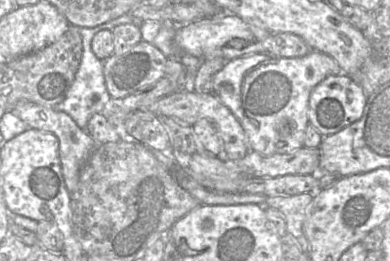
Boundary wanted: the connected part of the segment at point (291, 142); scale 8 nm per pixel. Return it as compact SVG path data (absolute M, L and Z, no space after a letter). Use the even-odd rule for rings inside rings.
M311 51L303 57L275 58L267 54L252 54L225 62L224 67L215 74L211 93L214 94L237 118L241 124L248 144L248 151L262 155L285 154L304 146L305 132L310 124L308 119L309 97L314 87L327 76L342 72L339 64L331 56ZM289 124L290 132L281 132L281 126Z

